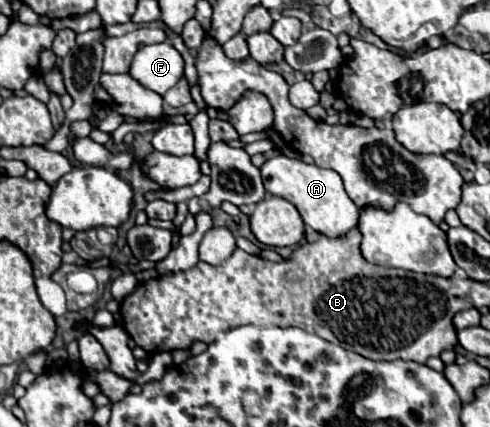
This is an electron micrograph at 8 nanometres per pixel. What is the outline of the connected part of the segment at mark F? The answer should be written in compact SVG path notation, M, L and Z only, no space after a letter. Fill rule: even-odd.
M171 43L141 47L131 63L129 75L143 87L165 95L183 75L183 57Z

